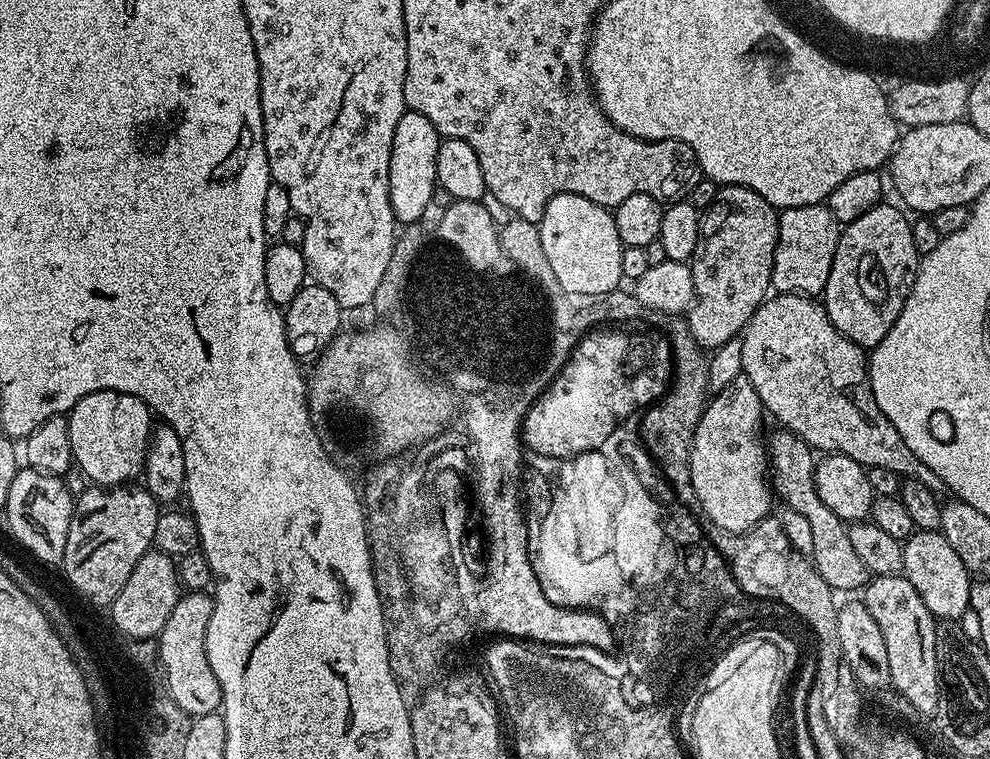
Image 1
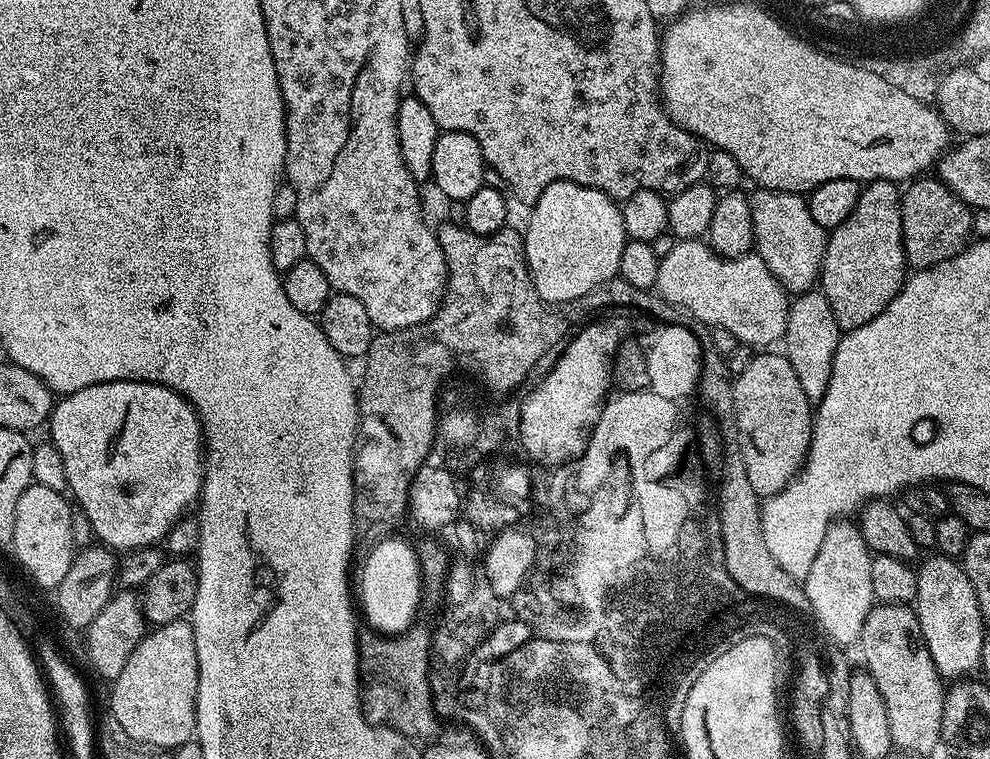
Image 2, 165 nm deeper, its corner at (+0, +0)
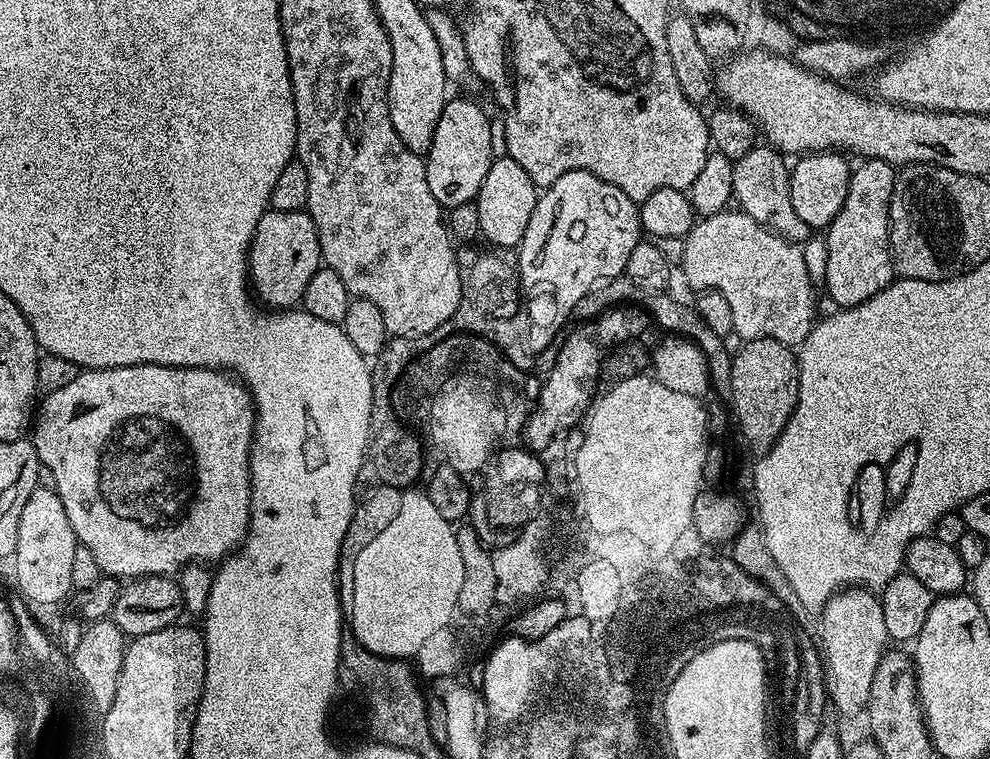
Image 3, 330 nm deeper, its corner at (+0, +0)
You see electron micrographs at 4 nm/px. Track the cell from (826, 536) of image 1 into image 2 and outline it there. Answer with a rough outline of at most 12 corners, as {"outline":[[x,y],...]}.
{"outline":[[764,350],[732,381],[736,444],[756,495],[800,474],[813,401]]}

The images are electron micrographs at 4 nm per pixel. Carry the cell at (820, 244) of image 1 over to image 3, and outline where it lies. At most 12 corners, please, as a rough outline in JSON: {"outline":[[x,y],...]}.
{"outline":[[754,146],[732,165],[739,211],[803,242],[810,229],[790,202],[790,164]]}

